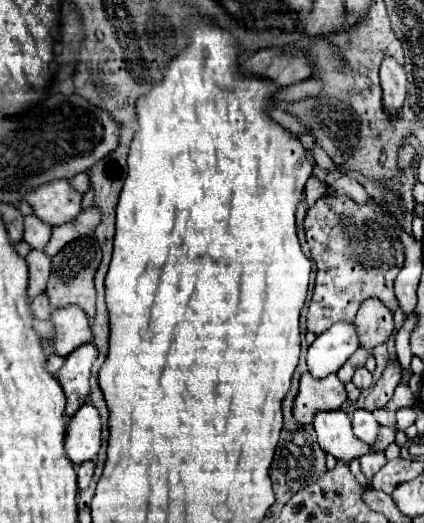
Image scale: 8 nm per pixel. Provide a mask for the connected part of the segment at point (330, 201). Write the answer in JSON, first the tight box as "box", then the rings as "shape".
{"box":[304,195,404,335],"shape":[[[324,195],[308,209],[304,231],[312,259],[318,267],[308,307],[308,331],[320,335],[336,321],[354,321],[356,311],[366,297],[378,297],[390,311],[398,309],[394,279],[404,265],[404,253],[390,241],[400,239],[400,223],[390,209],[380,207],[374,199],[366,205],[358,205],[346,195]]]}

